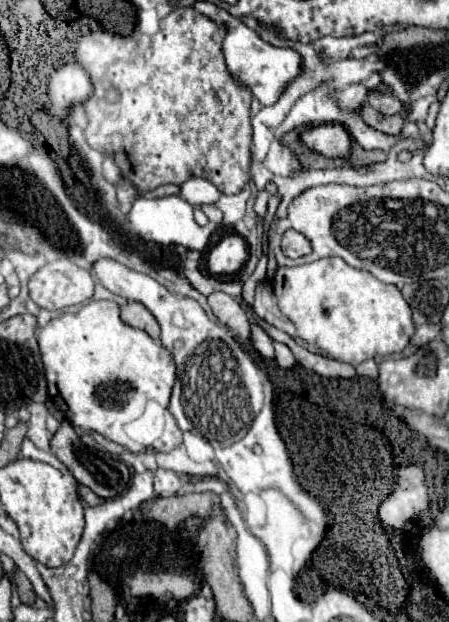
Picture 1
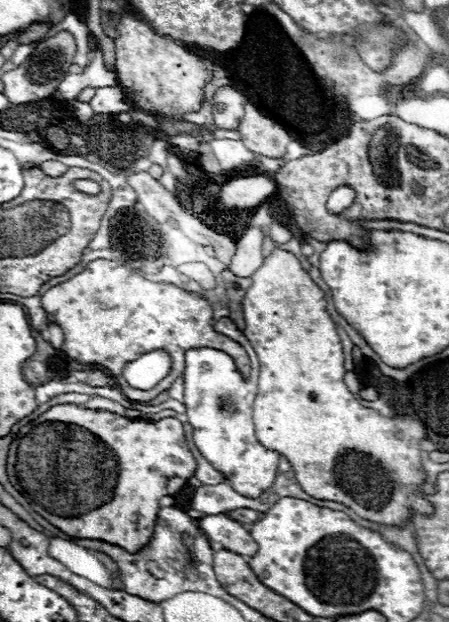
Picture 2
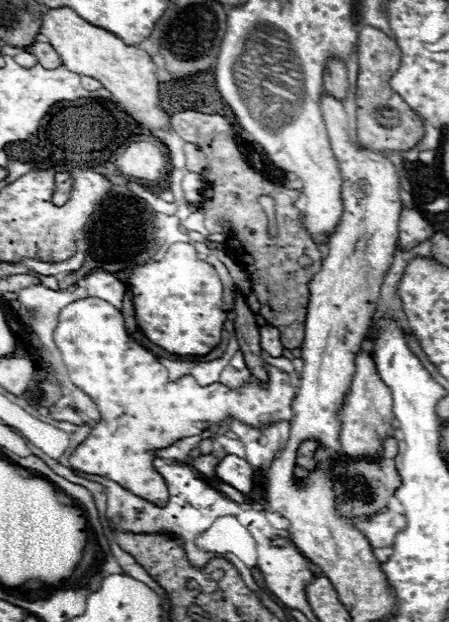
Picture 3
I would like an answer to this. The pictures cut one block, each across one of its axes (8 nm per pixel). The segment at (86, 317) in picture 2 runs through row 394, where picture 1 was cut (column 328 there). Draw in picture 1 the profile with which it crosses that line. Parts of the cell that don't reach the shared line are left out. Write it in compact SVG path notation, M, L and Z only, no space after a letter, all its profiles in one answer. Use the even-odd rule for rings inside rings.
M340 124L316 126L308 132L304 132L300 138L308 148L314 148L314 150L322 152L328 158L336 158L336 156L346 158L348 156L350 136Z

